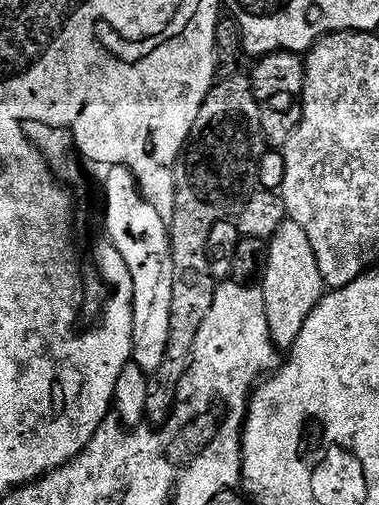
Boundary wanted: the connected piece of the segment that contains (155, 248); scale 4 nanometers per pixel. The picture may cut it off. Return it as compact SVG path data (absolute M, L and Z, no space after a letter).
M111 179L107 183L105 226L111 244L121 253L121 261L129 265L133 277L133 345L131 362L148 377L161 369L165 349L169 349L169 313L173 313L173 249L168 220L153 209L138 189L134 179Z

